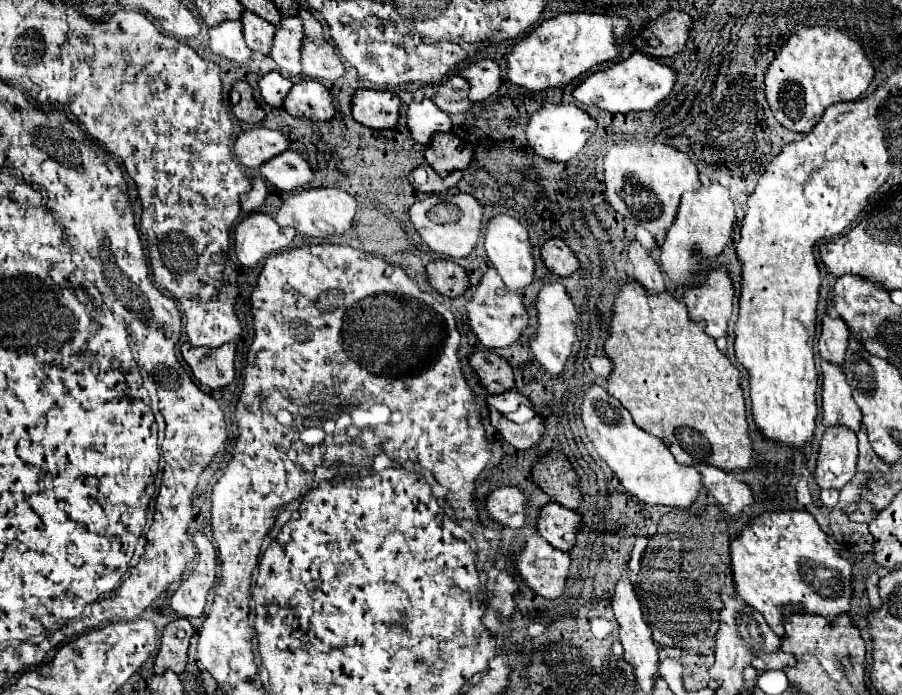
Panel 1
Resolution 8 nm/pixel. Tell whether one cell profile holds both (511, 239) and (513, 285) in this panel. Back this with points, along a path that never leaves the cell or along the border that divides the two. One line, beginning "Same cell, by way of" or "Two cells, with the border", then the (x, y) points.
Same cell, by way of (516, 262)

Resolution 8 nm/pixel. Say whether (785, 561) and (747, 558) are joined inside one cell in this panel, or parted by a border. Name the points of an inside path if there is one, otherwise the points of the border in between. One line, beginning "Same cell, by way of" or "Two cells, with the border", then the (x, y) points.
Same cell, by way of (777, 552)

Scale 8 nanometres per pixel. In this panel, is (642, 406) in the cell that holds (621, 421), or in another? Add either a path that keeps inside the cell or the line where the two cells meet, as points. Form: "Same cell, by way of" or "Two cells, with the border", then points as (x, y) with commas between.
Two cells, with the border (605, 385), (609, 395), (618, 399), (621, 405), (629, 410), (629, 413), (633, 416), (633, 421), (643, 431), (661, 439), (679, 463), (692, 466)

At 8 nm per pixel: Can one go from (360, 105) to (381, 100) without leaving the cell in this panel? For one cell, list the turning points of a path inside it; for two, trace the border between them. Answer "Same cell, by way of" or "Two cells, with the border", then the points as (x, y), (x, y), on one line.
Same cell, by way of (370, 98)

